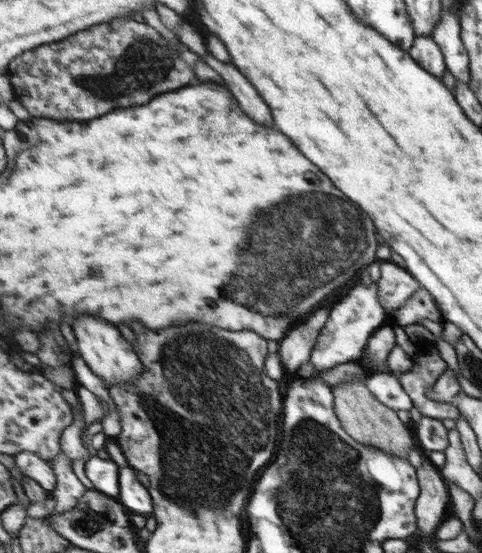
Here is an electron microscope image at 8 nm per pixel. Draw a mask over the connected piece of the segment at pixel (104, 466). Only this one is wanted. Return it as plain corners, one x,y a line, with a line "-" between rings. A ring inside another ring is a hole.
93,456
85,463
85,473
95,489
115,499
120,497
120,469
117,463
110,459
105,460
101,459
101,457

